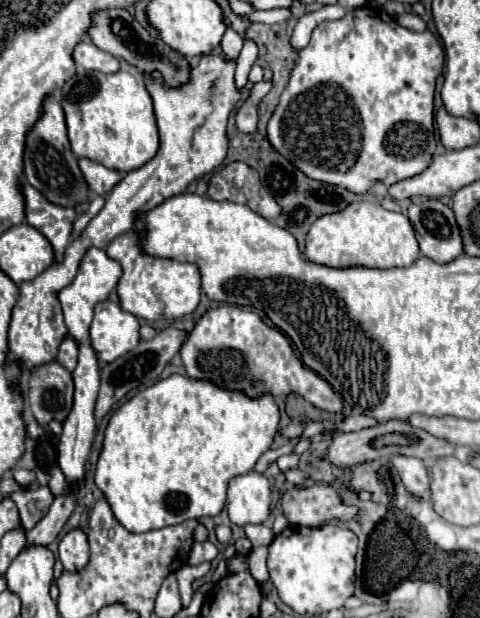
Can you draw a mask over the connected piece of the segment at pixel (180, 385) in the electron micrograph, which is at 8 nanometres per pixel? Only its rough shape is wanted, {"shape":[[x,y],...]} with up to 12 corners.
{"shape":[[171,375],[113,411],[95,485],[145,533],[215,517],[279,409]]}

